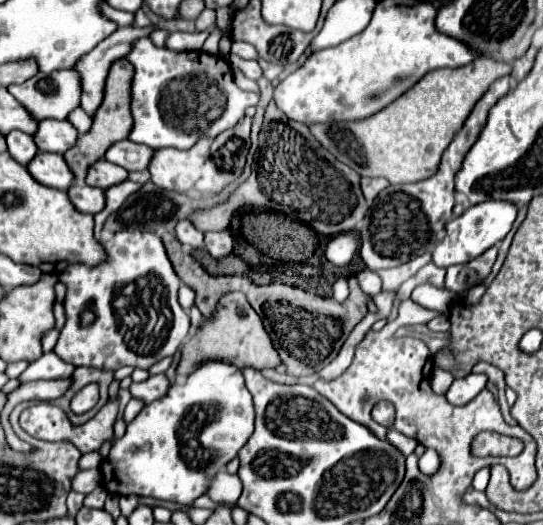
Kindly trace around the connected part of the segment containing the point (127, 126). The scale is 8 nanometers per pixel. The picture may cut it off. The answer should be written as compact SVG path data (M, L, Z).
M117 59L111 65L111 71L109 71L107 83L105 83L103 103L99 105L99 111L95 111L95 115L93 115L91 131L79 135L75 147L71 147L67 153L63 153L67 165L73 173L73 183L85 183L87 167L93 165L97 159L101 159L109 145L113 145L121 139L127 139L127 135L131 131L131 121L133 121L131 119L131 77L133 77L133 67L127 59Z

